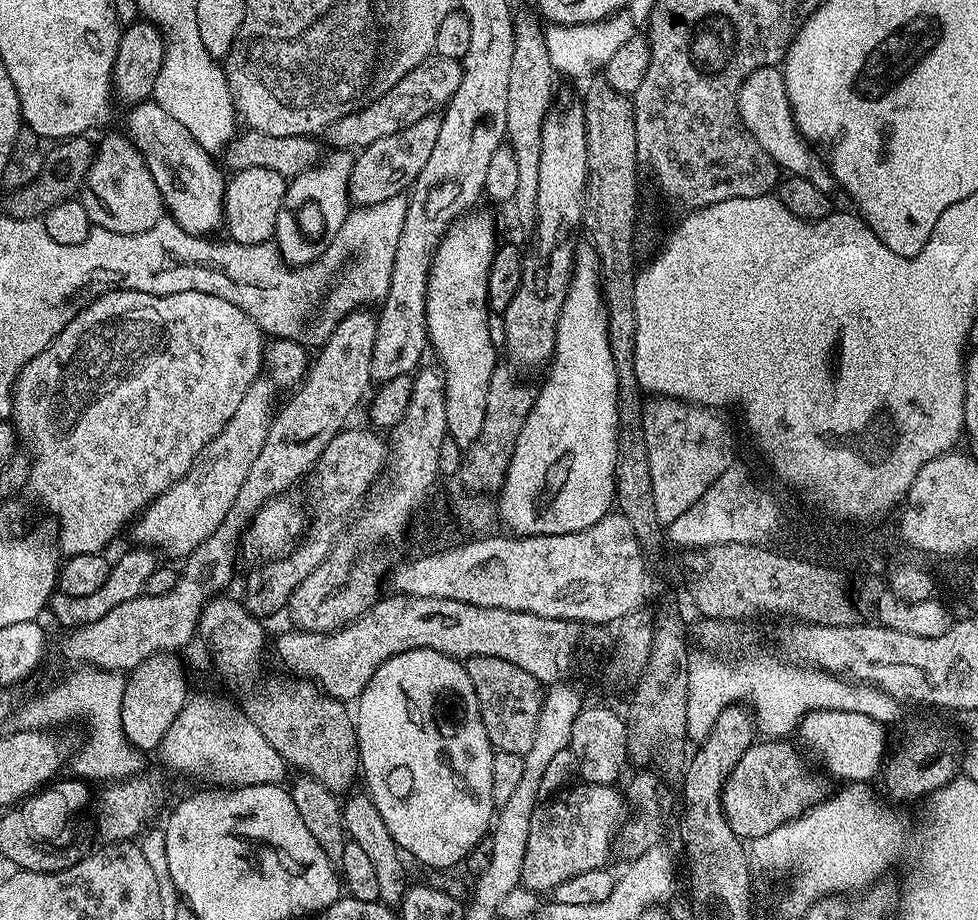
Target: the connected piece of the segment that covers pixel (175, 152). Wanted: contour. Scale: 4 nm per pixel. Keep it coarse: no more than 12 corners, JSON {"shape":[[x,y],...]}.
{"shape":[[136,106],[127,139],[167,215],[195,236],[224,219],[226,176],[190,130]]}

